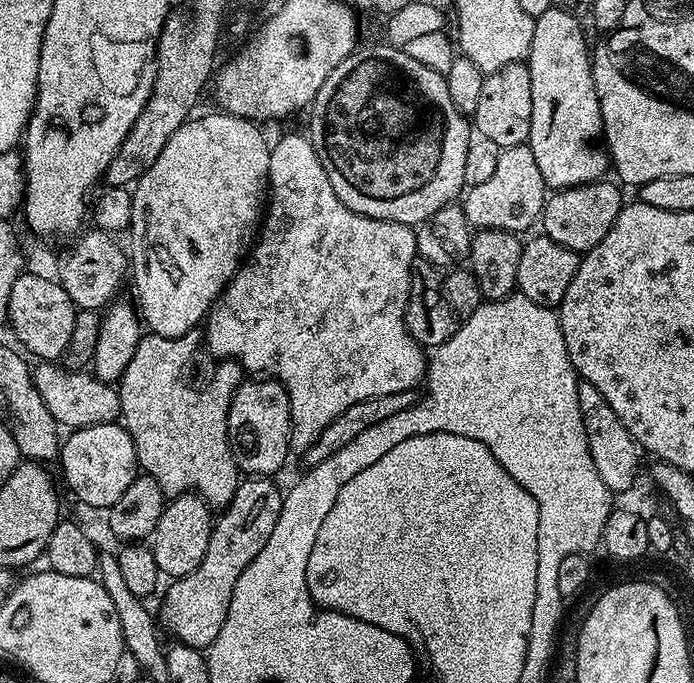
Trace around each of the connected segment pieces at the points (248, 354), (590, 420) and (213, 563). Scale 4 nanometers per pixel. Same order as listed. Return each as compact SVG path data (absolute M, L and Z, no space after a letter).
M294 132L273 143L270 148L270 166L268 167L268 188L270 199L266 204L266 215L262 220L262 227L258 232L258 239L253 243L246 259L234 274L234 278L224 288L212 309L208 311L206 323L202 328L202 344L208 352L220 360L237 360L248 374L259 374L264 378L271 378L286 390L290 398L290 418L292 419L291 451L303 454L316 441L318 434L346 410L358 402L379 398L386 394L410 391L417 387L426 376L426 352L416 339L408 333L404 321L408 297L412 295L412 273L418 259L416 250L415 231L407 224L390 222L389 220L375 220L369 216L358 214L350 210L334 194L334 186L330 186L330 178L326 178L326 170L318 158L316 148L307 135L299 136Z
M585 380L578 383L578 410L582 410L582 426L586 426L586 442L590 446L594 470L598 470L602 482L606 482L606 486L614 494L632 490L637 483L636 467L640 464L641 453L630 430L622 426L618 414L614 414L610 407L610 402L606 402L606 398L602 398L602 394L598 394L598 390L594 390L594 386L590 386L590 382Z
M262 476L241 479L238 490L234 490L234 498L230 498L228 505L215 517L206 558L198 562L198 570L190 570L190 574L177 576L169 583L172 585L164 596L158 616L166 632L168 627L173 641L204 650L218 638L218 630L222 630L222 622L228 617L238 574L258 558L258 550L270 542L270 533L278 526L284 492L276 482Z

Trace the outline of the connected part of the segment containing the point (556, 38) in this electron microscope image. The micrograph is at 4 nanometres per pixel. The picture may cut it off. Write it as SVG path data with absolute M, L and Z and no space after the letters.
M554 6L546 10L546 14L535 17L534 42L530 42L526 57L530 70L530 106L534 109L530 114L527 144L530 150L534 150L534 158L538 162L538 170L542 170L545 185L552 190L589 184L601 179L607 173L604 171L610 168L610 157L602 143L604 123L592 77L590 44L588 48L584 28L576 21L576 14L567 8Z

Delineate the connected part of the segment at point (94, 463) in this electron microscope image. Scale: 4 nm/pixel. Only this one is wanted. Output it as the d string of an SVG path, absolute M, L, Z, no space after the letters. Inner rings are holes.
M123 423L99 424L69 431L60 445L58 465L75 499L92 506L112 508L122 498L126 486L138 475L132 435Z

